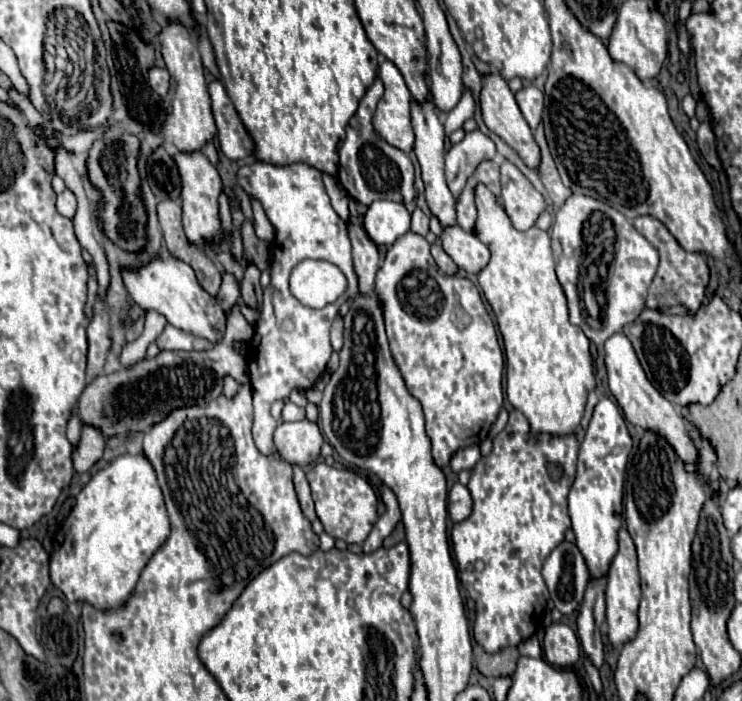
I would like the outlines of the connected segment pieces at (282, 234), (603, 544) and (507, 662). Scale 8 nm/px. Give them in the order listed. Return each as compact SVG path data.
M254 162L250 166L244 166L238 170L238 184L244 188L246 194L250 194L252 198L260 200L266 218L270 220L270 224L276 230L276 244L272 250L272 282L263 290L262 308L260 310L260 319L255 326L255 334L250 340L250 348L246 352L246 362L248 362L248 370L250 370L250 384L252 384L252 398L254 398L254 442L258 446L258 450L266 456L274 454L274 444L272 444L272 434L278 426L276 420L272 420L270 416L270 406L276 400L284 400L288 398L288 394L298 388L298 390L308 390L314 386L314 382L318 380L318 376L326 370L326 364L330 360L332 354L332 346L330 346L330 326L332 320L340 308L340 300L336 300L334 304L328 304L326 308L318 310L318 308L306 308L302 306L298 300L291 294L289 289L289 278L292 268L304 260L304 258L316 258L316 260L326 260L336 264L344 276L348 278L348 290L344 292L342 298L348 296L356 296L356 274L354 274L354 266L352 266L352 248L350 248L350 238L348 238L348 230L346 224L340 220L340 216L334 212L330 198L326 194L324 182L322 182L322 174L306 164L294 164L294 166L270 166L270 164L262 164L262 162Z
M600 398L594 406L584 442L578 452L578 472L568 494L568 512L572 530L576 534L576 546L582 552L590 578L602 578L608 574L610 562L618 552L618 530L622 526L622 496L624 474L628 454L632 450L632 438L618 406Z
M474 644L474 656L476 656L476 666L486 678L498 678L498 676L512 676L516 670L516 662L520 658L516 646L502 648L496 654L484 652L478 644Z

